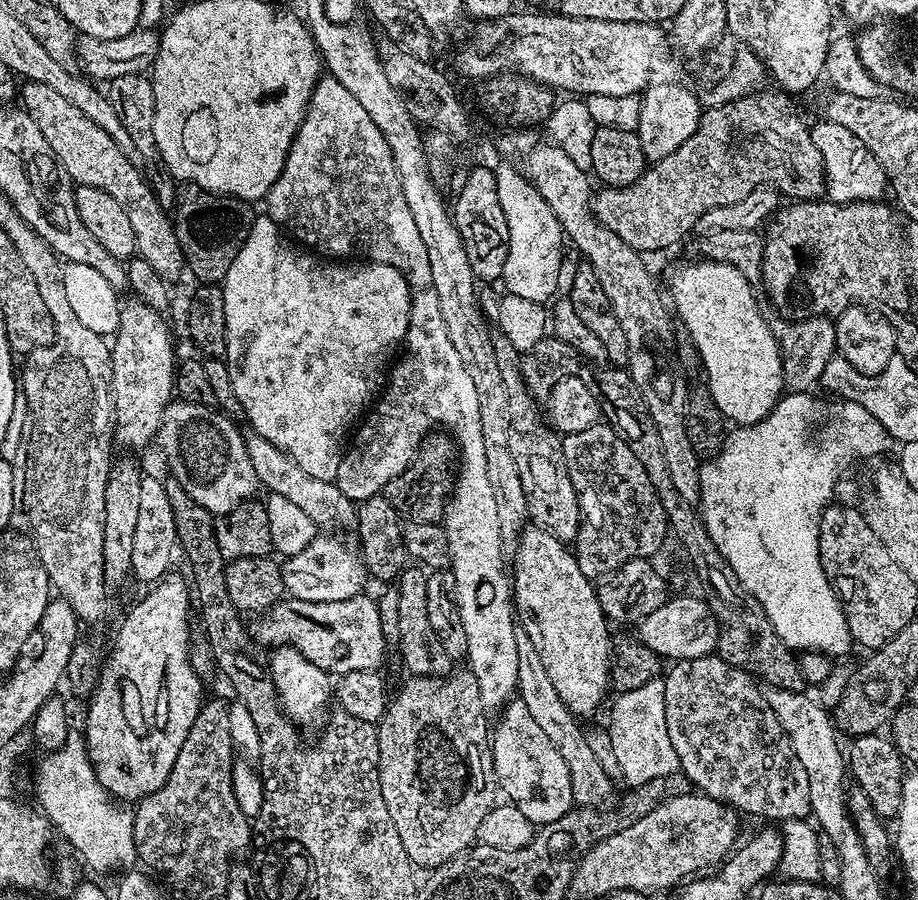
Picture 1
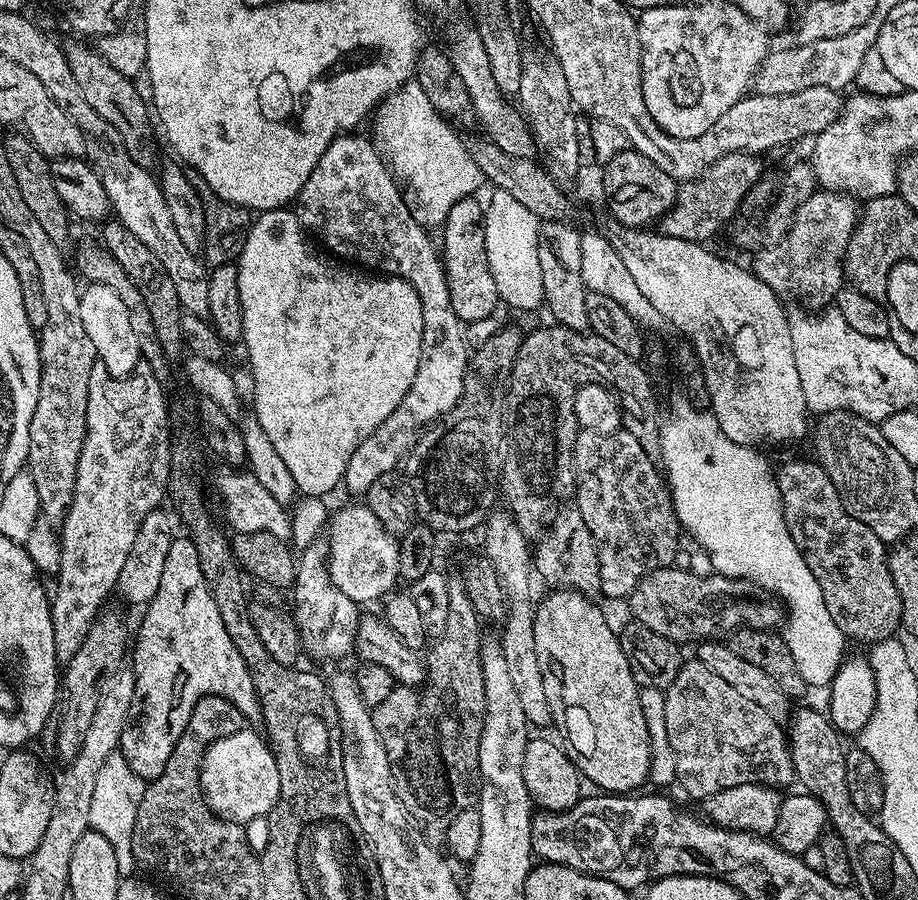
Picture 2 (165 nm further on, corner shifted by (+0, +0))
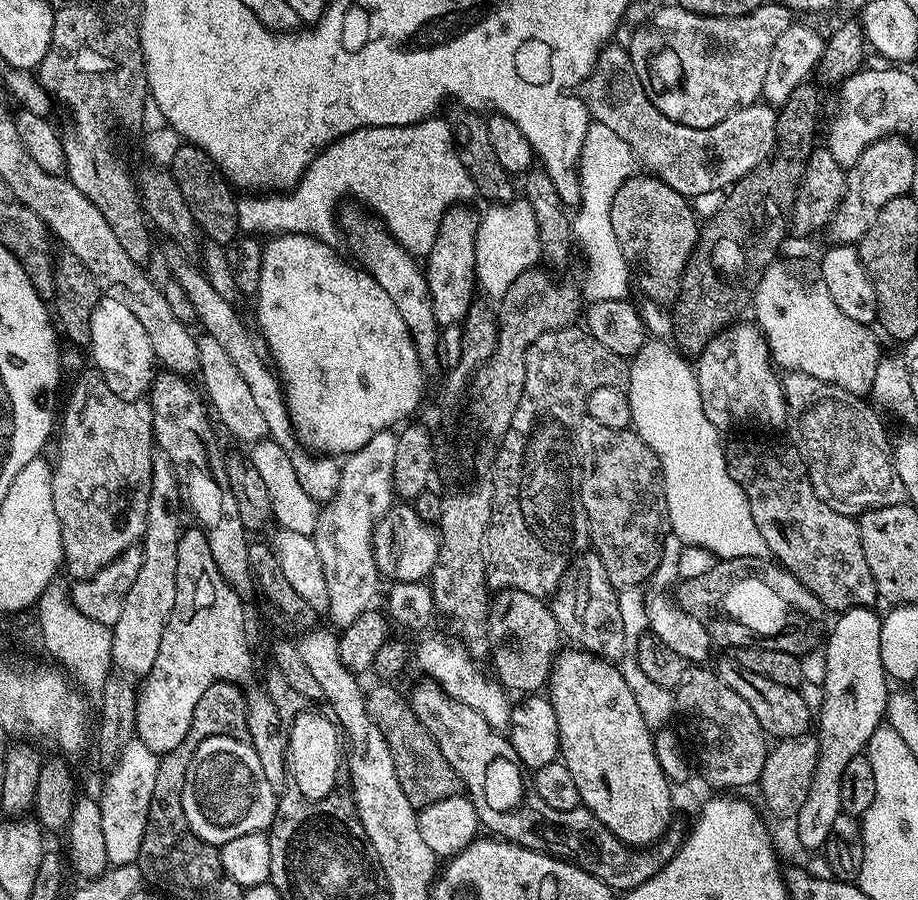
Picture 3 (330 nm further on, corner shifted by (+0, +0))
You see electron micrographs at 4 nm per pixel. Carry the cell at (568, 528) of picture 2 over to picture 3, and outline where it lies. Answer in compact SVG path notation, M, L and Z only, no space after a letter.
M584 554L575 561L570 575L566 582L561 583L550 607L561 633L567 639L569 636L575 647L609 662L625 659L624 647L630 636L624 631L622 610L618 606L618 590L610 582L610 578L606 578L606 566L602 566L600 556Z

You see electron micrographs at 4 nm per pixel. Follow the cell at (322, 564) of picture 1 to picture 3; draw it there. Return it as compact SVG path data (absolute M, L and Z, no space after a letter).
M408 502L397 503L376 524L372 535L374 562L385 581L401 584L402 582L424 582L438 562L440 533L431 523L425 523L418 516L413 505Z

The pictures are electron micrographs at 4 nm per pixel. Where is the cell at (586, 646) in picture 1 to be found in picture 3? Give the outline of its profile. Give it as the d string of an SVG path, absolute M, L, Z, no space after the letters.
M575 646L569 649L557 655L546 685L560 731L559 755L574 777L574 786L578 786L581 805L589 808L622 843L637 850L647 849L669 831L674 790L659 765L653 729L646 726L646 718L642 718L634 694L630 694L630 686L626 686L624 673L615 663L591 656Z

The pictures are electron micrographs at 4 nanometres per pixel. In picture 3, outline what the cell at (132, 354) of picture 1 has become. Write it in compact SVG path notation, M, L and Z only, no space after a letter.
M98 371L83 372L79 373L81 376L68 396L64 412L62 408L62 423L58 428L60 449L52 464L54 514L58 514L58 526L62 530L63 567L66 572L68 568L73 581L89 580L143 537L146 510L150 506L154 455L151 403L144 398L134 401L118 398Z

